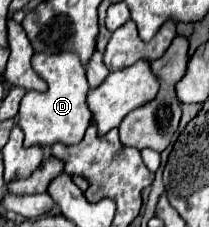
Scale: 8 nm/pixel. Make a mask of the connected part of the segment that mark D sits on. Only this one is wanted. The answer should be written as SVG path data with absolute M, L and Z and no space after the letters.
M71 52L67 54L35 54L33 56L33 70L45 78L49 90L47 92L27 92L21 100L19 108L19 128L25 132L25 148L41 146L45 156L49 156L49 148L57 142L75 144L85 134L91 122L91 110L87 106L87 92L89 84L85 78L85 68L81 66L79 58Z

